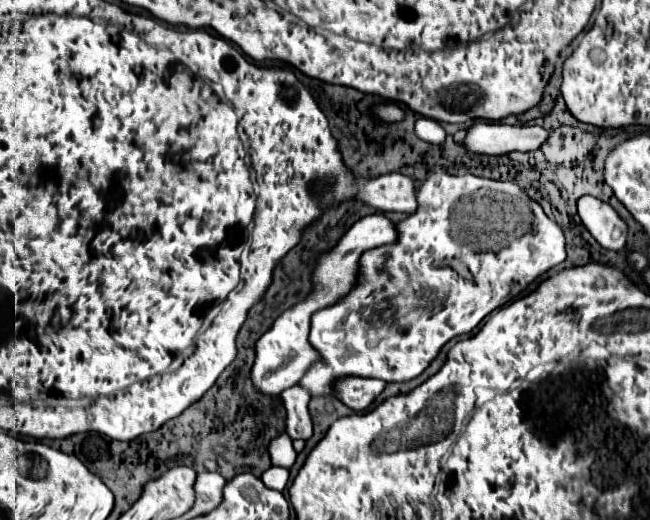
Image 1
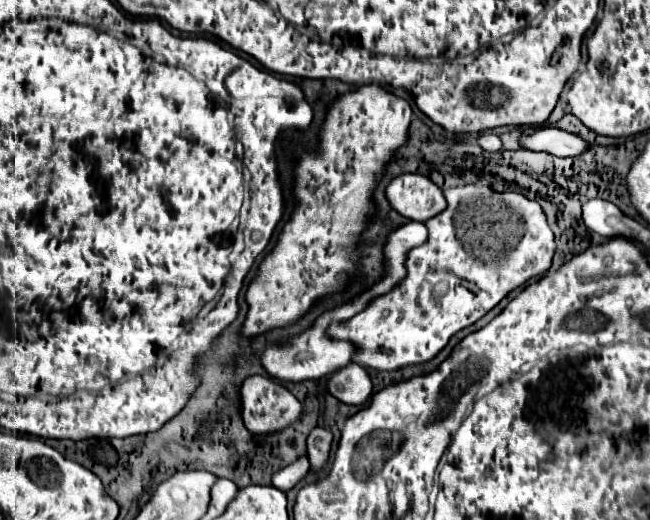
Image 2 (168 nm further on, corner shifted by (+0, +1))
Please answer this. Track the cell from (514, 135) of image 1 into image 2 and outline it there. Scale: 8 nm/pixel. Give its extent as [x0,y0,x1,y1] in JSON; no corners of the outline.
[520,126,590,156]

